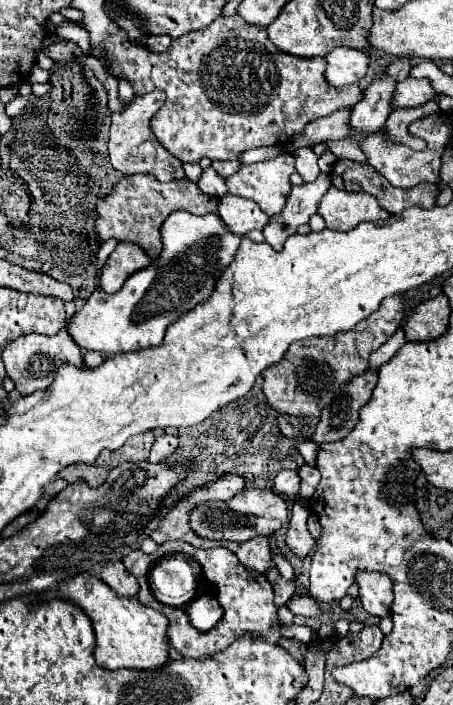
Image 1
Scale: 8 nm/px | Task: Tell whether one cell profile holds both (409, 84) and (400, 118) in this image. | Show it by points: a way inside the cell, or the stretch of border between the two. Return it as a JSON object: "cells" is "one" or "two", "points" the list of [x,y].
{"cells":"two","points":[[394,110],[402,108],[420,107],[421,105],[427,103],[427,101],[433,100],[434,96],[436,95]]}

